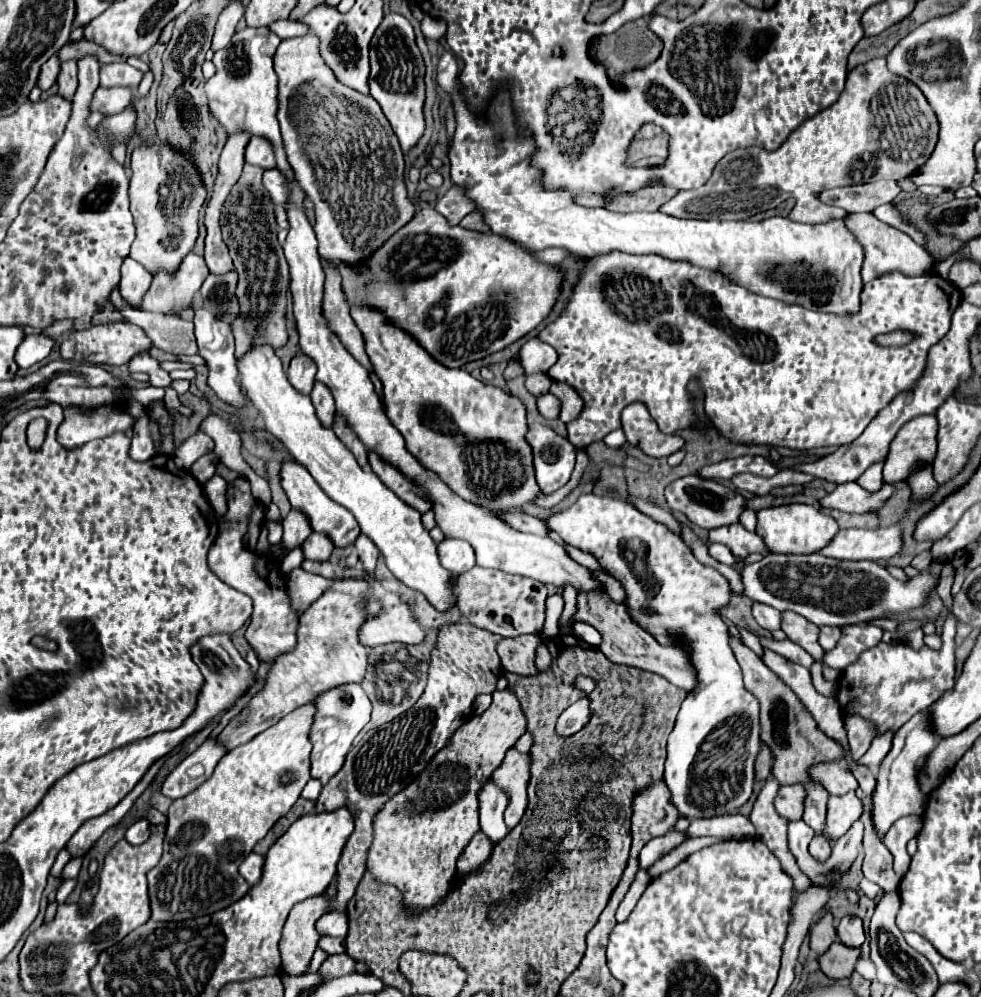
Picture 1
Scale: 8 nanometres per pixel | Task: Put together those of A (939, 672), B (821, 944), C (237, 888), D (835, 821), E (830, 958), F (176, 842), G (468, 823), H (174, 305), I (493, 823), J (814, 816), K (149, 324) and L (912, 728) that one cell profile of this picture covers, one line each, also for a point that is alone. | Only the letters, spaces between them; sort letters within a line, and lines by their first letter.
A
B
C F
D
E
G
H
I
J
K
L

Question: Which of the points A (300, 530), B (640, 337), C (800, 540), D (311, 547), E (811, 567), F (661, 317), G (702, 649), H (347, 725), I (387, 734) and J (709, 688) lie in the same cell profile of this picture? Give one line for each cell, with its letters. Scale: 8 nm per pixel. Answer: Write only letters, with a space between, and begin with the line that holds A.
A
B F
C
D
E
G J
H
I

